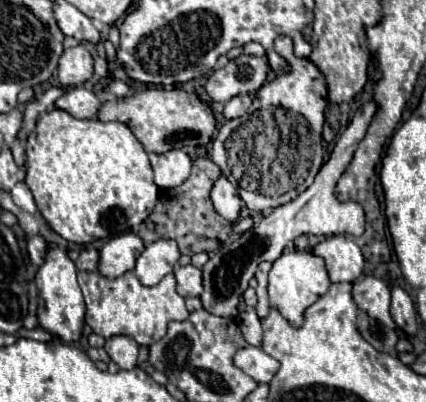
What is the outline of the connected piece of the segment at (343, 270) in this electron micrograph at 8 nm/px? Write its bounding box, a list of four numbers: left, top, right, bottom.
[313,234,365,282]

